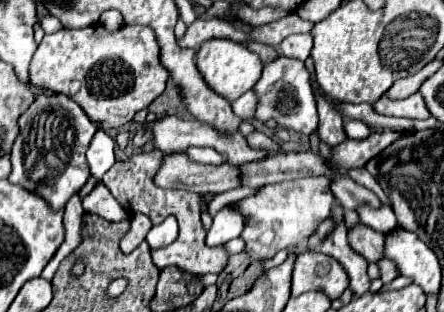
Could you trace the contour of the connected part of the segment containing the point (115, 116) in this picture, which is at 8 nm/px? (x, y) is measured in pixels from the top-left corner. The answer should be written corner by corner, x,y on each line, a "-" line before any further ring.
102,25
88,29
60,29
52,35
44,35
32,63
32,81
40,81
56,93
68,95
72,79
82,83
80,91
72,99
86,111
86,115
102,123
102,127
122,127
134,119
140,109
146,109
166,87
168,73
160,65
160,53
152,29
140,29
138,25
124,25
114,35

